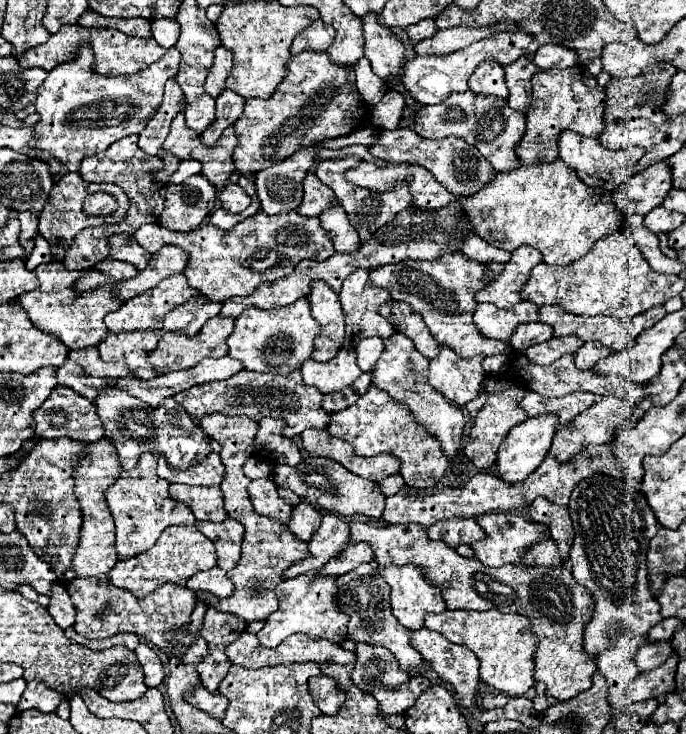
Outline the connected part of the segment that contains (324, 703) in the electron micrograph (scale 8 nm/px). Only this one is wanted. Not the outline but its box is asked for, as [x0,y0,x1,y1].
[308,674,346,716]

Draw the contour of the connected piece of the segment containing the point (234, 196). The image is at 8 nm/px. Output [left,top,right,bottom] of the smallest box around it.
[220,184,250,214]

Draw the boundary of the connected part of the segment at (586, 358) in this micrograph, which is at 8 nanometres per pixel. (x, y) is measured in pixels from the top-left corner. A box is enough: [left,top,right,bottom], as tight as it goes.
[574,342,612,370]

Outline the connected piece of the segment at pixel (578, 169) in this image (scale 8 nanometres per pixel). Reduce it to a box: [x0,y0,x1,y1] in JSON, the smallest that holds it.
[558,130,644,190]

